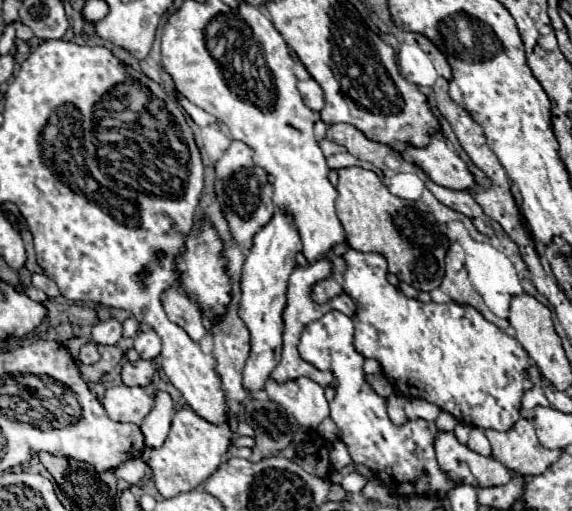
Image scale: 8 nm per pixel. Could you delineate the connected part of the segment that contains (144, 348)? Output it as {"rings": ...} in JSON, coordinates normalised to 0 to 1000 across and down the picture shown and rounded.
{"rings":[[[267,644],[243,648],[236,659],[236,683],[250,703],[271,703],[281,691],[281,663]]]}

